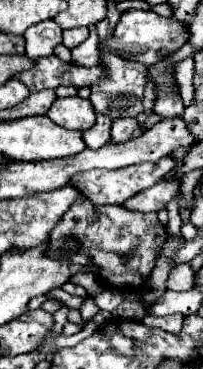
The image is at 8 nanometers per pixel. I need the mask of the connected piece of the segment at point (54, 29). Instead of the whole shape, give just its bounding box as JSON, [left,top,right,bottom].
[24,20,62,60]

